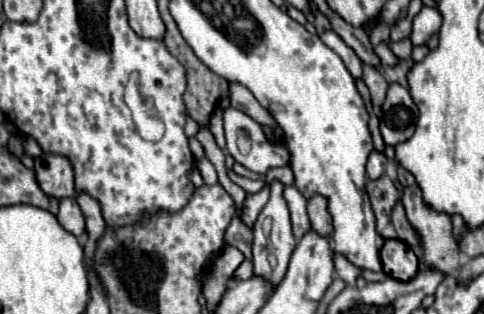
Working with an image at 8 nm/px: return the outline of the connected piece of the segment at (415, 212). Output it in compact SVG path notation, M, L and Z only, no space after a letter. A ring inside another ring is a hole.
M418 184L404 188L402 204L410 224L418 230L422 238L422 250L426 264L438 268L444 274L452 274L458 268L456 240L452 238L450 214L432 210L424 198Z

